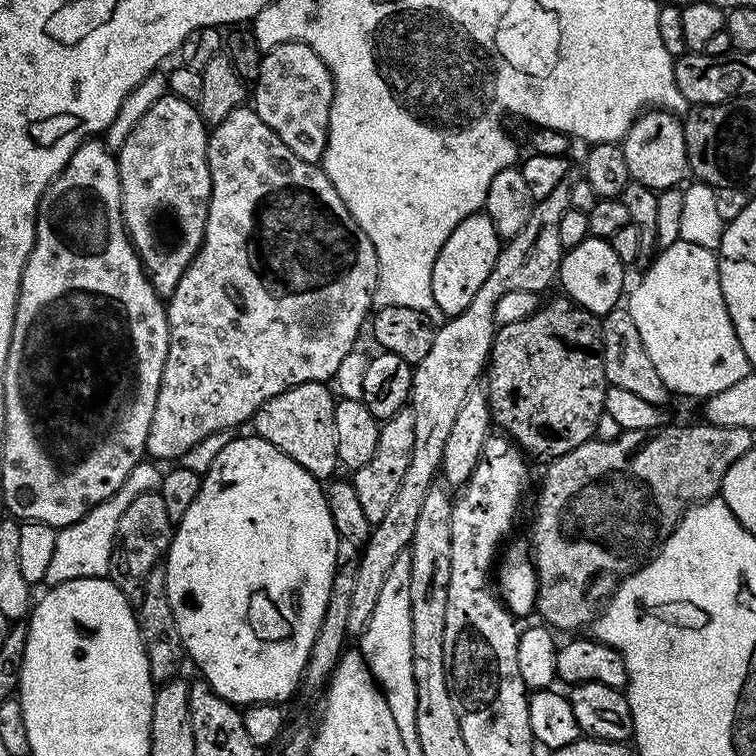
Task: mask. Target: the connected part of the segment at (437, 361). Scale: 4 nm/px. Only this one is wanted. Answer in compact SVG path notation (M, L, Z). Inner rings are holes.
M565 182L562 186L557 186L551 194L546 194L546 198L533 203L526 226L522 226L522 230L518 230L518 234L514 234L501 247L498 262L494 262L494 270L490 270L490 278L482 282L470 306L466 306L462 314L445 319L435 329L434 342L430 342L426 358L422 358L422 362L414 366L410 397L410 407L414 414L414 452L410 454L410 470L402 474L402 486L398 486L394 502L390 502L382 522L371 529L369 540L359 553L361 556L356 564L354 591L350 598L350 615L346 621L349 637L363 636L370 622L370 614L374 614L378 593L386 583L386 574L390 574L390 566L394 566L398 554L409 551L414 538L414 525L417 524L418 514L422 510L422 501L437 483L442 450L446 450L446 438L454 426L454 418L458 418L462 402L466 402L468 395L477 387L476 379L479 376L481 379L488 355L492 352L492 339L496 336L498 327L498 298L511 294L513 290L544 294L551 284L557 283L560 263L566 251L562 246L562 218L572 206L571 189L571 183Z

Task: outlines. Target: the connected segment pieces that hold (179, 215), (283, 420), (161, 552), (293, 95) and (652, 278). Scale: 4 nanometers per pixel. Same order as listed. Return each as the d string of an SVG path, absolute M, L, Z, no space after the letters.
M165 94L162 98L158 98L158 102L154 102L154 106L150 106L150 110L146 110L146 115L138 122L138 126L134 126L130 138L126 138L126 146L122 146L116 156L116 165L120 175L120 201L122 202L122 214L124 215L124 228L128 231L128 238L132 242L132 248L136 252L136 257L140 260L140 265L144 268L144 273L148 275L148 281L152 283L152 289L164 298L172 295L176 283L180 281L182 274L191 266L192 259L200 251L200 241L204 238L204 227L206 226L210 194L212 193L210 162L208 161L209 135L209 125L204 123L197 105L186 102L177 96Z
M315 380L302 382L293 388L282 390L267 400L250 424L255 435L261 436L270 446L282 450L298 466L302 466L311 476L332 478L337 475L336 468L341 467L338 458L338 442L334 438L334 410L337 397L327 383Z
M159 490L138 494L138 498L134 498L134 502L130 502L128 509L123 512L122 518L118 518L108 576L129 602L139 602L144 597L144 584L148 575L165 559L172 545L173 531L174 521L166 510L166 502L162 502Z
M286 42L282 46L274 46L262 58L262 70L254 81L254 107L258 118L302 158L302 162L320 164L324 159L324 151L328 145L328 123L332 109L332 75L302 42Z
M679 239L657 254L656 260L632 294L629 293L626 307L645 343L646 352L668 390L673 395L707 398L750 376L754 366L746 358L733 323L730 322L729 311L722 298L720 265L715 251Z

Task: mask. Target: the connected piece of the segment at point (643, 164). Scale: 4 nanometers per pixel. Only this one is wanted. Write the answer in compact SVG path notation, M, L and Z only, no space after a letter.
M651 108L640 113L624 137L622 147L629 177L652 191L677 187L689 173L683 121L673 112Z

